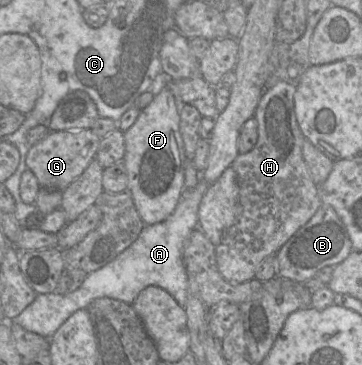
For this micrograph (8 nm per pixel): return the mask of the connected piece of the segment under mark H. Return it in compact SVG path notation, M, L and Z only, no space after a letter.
M283 81L265 90L255 112L258 122L257 143L248 153L239 154L231 166L236 172L239 187L239 216L225 232L215 251L218 270L223 278L231 283L244 283L254 279L261 262L269 255L276 254L302 226L309 222L322 204L318 185L314 183L303 158L302 146L305 136L295 113L296 90L297 86Z

